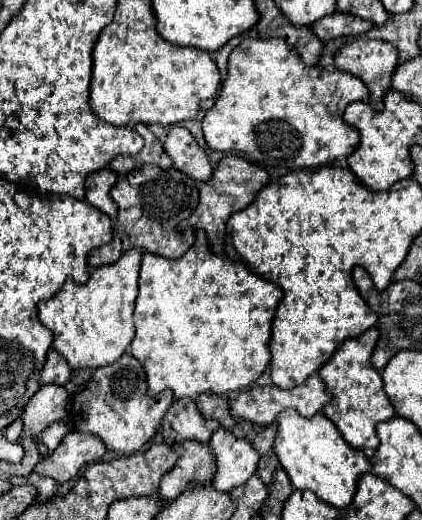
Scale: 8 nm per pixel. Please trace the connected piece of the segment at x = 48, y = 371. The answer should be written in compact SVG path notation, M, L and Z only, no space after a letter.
M50 349L46 365L44 365L42 375L40 375L42 377L42 385L46 385L46 383L64 385L70 379L70 375L72 375L72 369L66 363L66 359L56 349Z

